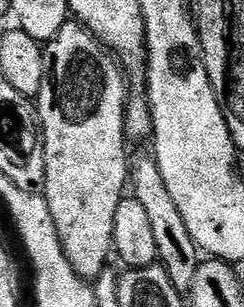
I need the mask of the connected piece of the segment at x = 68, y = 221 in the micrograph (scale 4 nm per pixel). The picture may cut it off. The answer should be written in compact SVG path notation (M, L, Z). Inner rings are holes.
M67 20L60 28L60 32L56 32L53 40L45 43L42 55L44 56L44 80L40 80L40 92L36 99L36 105L38 108L38 120L42 123L42 147L46 153L46 188L44 197L48 204L48 212L52 216L52 224L56 224L56 236L60 238L60 244L64 248L64 256L68 256L72 268L81 278L95 280L111 261L109 258L112 258L114 244L112 240L112 220L116 220L116 208L128 190L130 176L128 157L126 158L126 145L128 145L126 137L128 79L114 55L99 42L98 37L92 31L86 29L77 20Z

